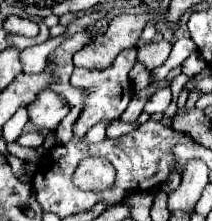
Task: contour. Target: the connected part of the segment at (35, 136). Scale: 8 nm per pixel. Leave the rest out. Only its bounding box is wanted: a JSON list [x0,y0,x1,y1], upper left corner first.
[17,133,45,147]

